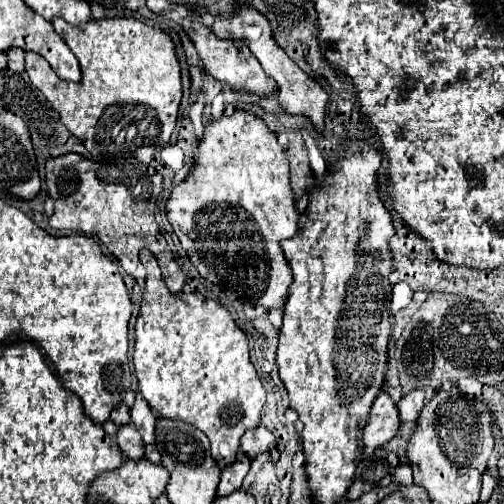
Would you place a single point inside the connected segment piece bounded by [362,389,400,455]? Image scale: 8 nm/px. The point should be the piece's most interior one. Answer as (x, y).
(384, 421)

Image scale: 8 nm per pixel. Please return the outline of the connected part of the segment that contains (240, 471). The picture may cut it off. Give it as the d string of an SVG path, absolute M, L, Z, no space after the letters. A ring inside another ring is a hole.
M238 453L238 461L230 467L222 469L222 479L218 485L218 497L226 497L226 495L234 493L236 489L240 489L248 471L250 471L250 459L246 457L246 453Z

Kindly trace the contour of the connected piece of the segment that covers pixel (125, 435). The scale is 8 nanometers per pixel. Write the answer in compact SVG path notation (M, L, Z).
M132 423L120 427L116 437L118 437L118 445L126 459L130 459L130 461L144 459L144 441L142 441L142 437L138 437L138 431L134 429Z

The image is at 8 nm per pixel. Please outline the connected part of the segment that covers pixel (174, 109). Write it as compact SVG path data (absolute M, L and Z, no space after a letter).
M56 17L52 25L78 57L82 83L60 81L38 54L26 53L30 81L46 95L94 161L124 165L136 159L150 165L156 149L170 141L182 99L182 69L168 33L136 19L102 19L74 27Z

